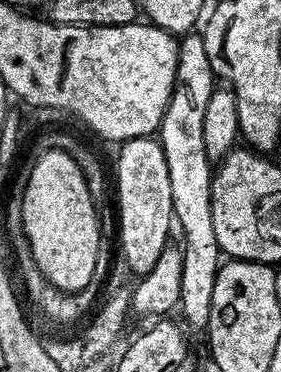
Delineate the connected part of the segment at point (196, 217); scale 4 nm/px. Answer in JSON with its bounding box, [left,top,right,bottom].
[157,29,221,334]

